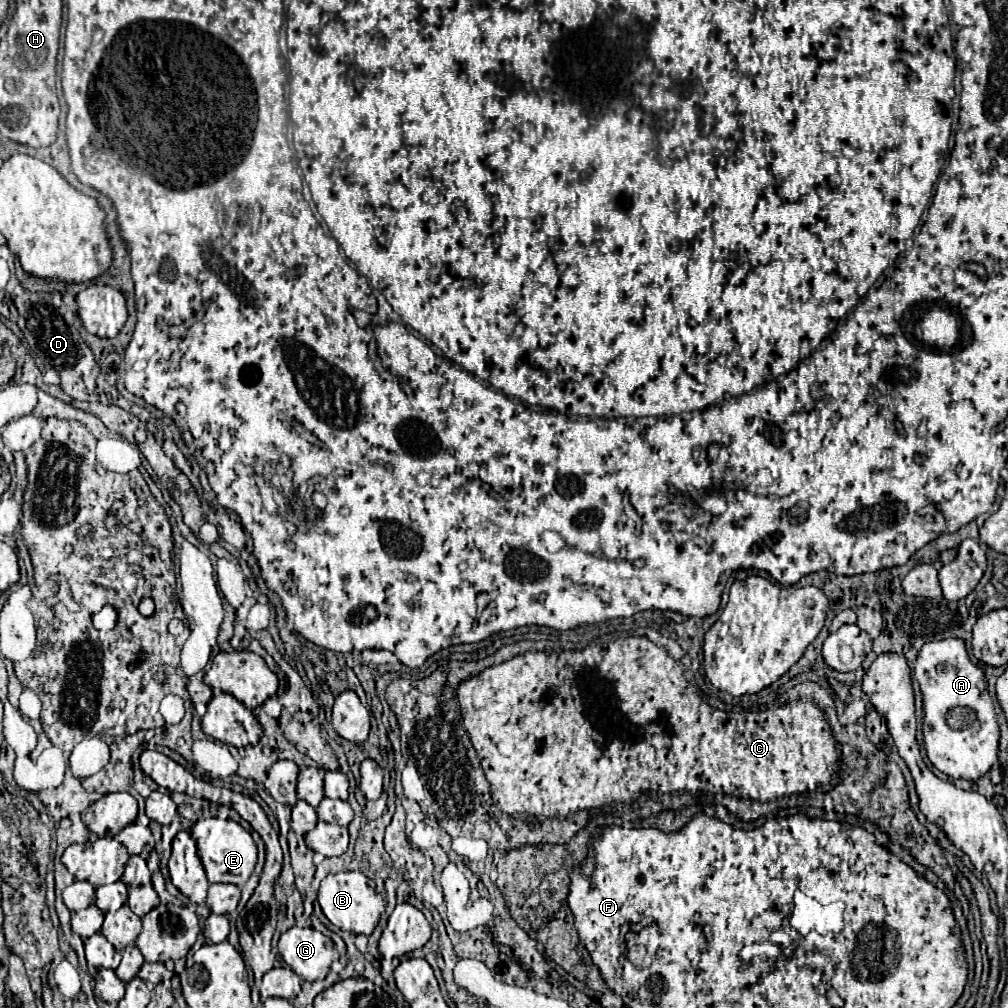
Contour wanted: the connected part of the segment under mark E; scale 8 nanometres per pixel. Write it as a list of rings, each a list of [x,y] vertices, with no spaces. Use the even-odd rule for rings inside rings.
[[[202,818],[192,826],[192,838],[198,844],[198,854],[208,874],[208,882],[230,882],[244,886],[256,866],[256,844],[248,830],[234,820]]]

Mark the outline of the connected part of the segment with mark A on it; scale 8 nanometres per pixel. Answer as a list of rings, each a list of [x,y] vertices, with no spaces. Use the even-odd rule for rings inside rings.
[[[946,638],[920,648],[914,676],[924,696],[922,734],[928,760],[950,778],[978,780],[996,762],[1000,738],[984,672],[970,660],[964,640]]]

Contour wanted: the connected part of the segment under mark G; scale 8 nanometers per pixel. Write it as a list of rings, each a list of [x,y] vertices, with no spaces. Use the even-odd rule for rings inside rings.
[[[290,928],[286,930],[282,936],[280,936],[280,942],[278,942],[278,950],[280,950],[280,956],[284,958],[284,962],[306,982],[316,982],[316,980],[324,980],[328,970],[330,970],[330,964],[338,958],[338,950],[336,950],[336,944],[324,936],[322,932],[314,930],[314,928]]]

